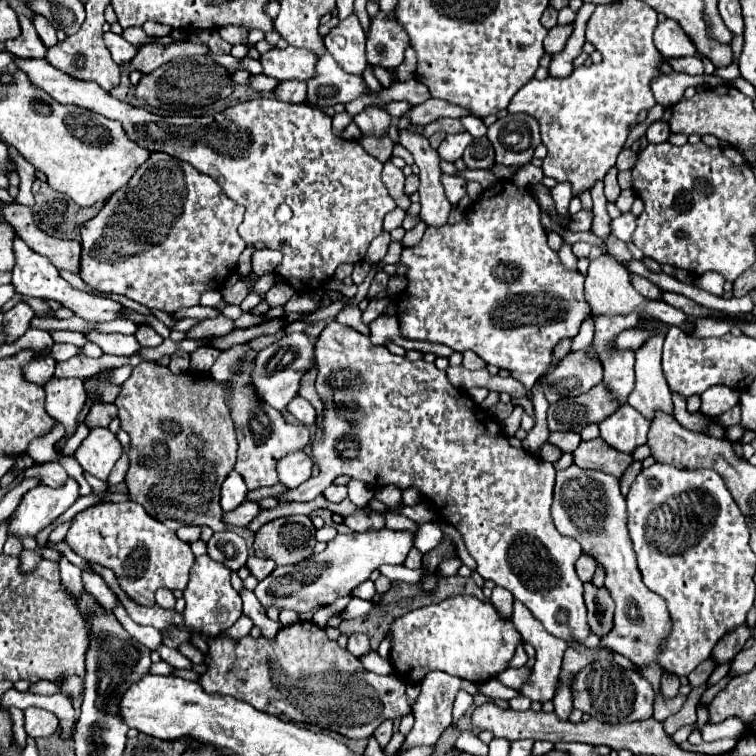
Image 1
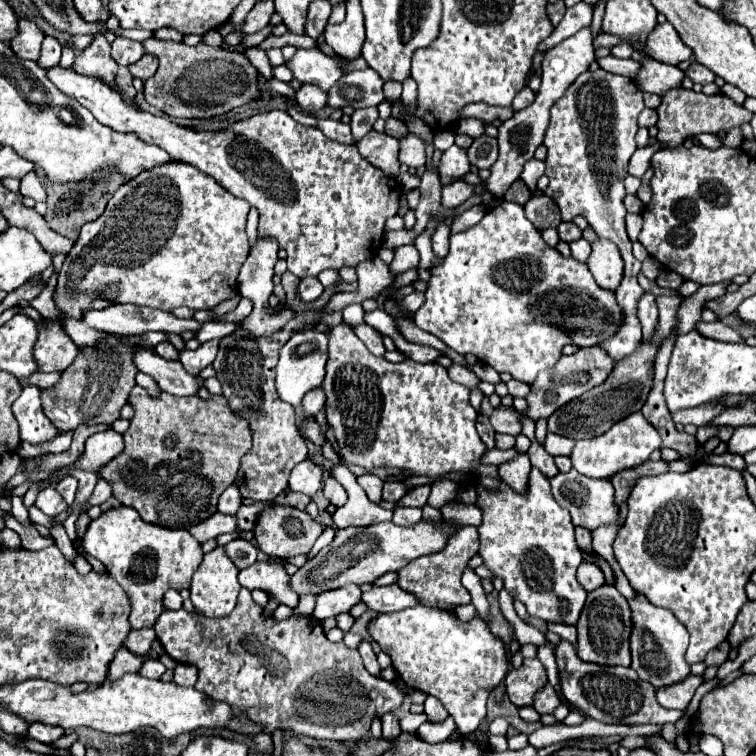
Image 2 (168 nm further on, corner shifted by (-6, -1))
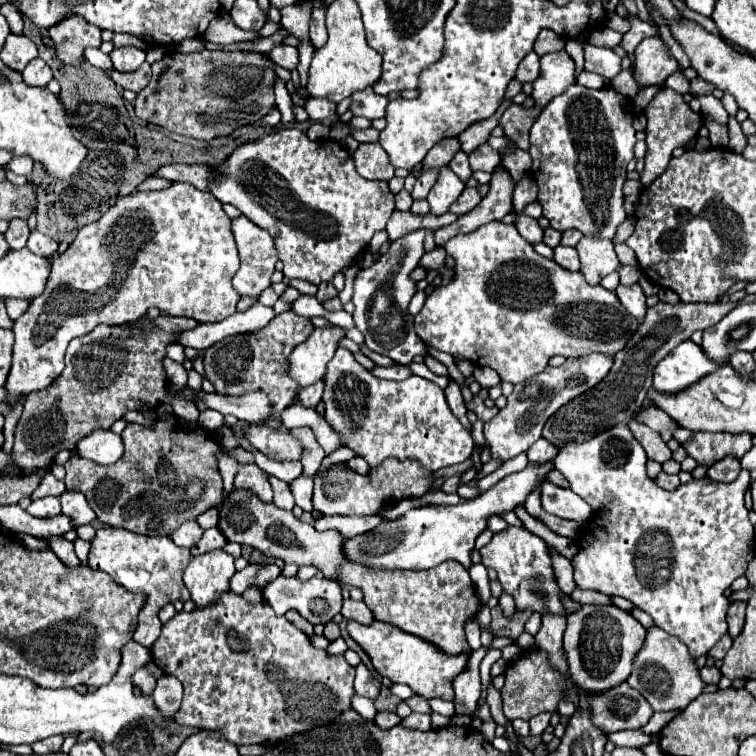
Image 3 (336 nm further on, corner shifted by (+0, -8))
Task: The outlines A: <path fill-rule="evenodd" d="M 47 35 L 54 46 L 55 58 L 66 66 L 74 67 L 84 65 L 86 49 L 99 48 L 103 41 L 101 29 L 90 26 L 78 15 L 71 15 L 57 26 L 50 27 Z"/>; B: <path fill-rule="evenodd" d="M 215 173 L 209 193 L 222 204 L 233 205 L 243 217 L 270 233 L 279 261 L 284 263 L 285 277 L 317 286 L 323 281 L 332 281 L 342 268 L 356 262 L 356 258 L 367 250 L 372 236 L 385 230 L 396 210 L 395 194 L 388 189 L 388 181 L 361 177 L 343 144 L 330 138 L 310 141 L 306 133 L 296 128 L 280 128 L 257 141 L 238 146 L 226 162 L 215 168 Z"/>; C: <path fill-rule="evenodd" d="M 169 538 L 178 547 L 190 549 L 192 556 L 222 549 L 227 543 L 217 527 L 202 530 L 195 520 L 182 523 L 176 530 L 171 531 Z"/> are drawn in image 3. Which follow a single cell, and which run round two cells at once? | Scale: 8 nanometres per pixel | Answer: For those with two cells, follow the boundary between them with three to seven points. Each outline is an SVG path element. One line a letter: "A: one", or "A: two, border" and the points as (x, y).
A: one
B: one
C: two, border (204, 530), (198, 541), (190, 549)

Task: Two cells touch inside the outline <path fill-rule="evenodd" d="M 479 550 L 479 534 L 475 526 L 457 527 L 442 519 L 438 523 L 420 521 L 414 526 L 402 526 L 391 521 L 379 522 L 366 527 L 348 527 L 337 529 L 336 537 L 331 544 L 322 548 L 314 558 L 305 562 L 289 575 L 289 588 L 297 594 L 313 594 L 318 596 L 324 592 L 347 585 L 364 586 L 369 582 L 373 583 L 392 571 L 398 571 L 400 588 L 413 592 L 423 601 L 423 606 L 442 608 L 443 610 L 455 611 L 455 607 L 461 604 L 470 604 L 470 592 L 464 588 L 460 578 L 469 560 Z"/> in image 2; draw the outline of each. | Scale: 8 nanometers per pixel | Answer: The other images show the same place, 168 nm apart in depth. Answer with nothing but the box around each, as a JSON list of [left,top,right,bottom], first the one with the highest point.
[[289,519,457,596],[398,526,479,611]]

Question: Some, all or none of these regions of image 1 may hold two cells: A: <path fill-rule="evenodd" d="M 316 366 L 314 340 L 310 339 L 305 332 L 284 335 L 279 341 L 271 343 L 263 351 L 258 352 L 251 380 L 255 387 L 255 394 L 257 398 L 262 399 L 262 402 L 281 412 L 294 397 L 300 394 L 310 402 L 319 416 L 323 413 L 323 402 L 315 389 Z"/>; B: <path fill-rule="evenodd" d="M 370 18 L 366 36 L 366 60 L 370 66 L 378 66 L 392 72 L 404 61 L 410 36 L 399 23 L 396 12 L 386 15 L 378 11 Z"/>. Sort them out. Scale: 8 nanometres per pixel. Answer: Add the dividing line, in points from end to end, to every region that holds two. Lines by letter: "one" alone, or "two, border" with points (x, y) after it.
A: two, border (315, 369), (300, 382), (299, 393)
B: one

